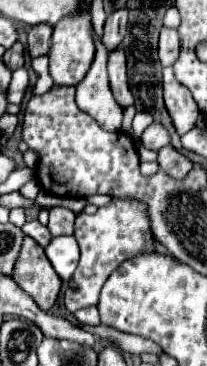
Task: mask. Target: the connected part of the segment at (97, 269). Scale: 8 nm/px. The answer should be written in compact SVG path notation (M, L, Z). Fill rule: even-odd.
M112 198L112 202L98 208L96 214L92 216L80 214L76 218L74 236L80 246L80 262L64 294L64 306L68 312L76 312L88 306L98 306L100 288L108 280L112 270L116 270L124 260L134 258L136 254L154 252L154 236L150 232L148 208L144 202L138 200Z

